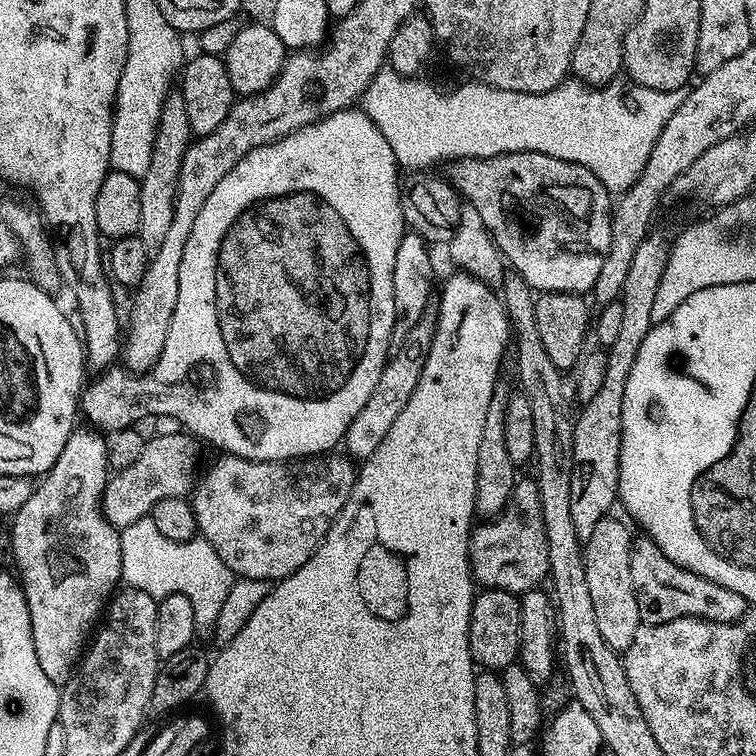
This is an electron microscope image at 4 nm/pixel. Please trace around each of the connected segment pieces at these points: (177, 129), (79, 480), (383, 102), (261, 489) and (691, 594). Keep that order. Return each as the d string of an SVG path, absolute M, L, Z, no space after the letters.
M179 91L168 93L162 106L162 114L158 118L158 130L154 138L154 150L150 154L150 170L140 180L142 194L142 218L138 222L138 236L145 250L151 254L162 246L166 238L170 221L174 218L174 198L178 190L178 170L182 168L182 158L194 137L190 130L190 118L186 118L186 106Z
M77 427L68 435L62 454L58 454L58 462L54 462L51 470L44 473L33 487L30 498L10 520L12 556L16 559L15 571L30 610L34 654L38 654L38 663L46 678L57 686L63 686L76 671L97 627L96 619L99 616L101 619L122 580L120 532L100 511L100 500L104 497L104 488L108 485L110 475L108 441L99 431L85 427Z
M385 66L380 69L380 72L368 84L368 88L364 91L362 97L362 110L374 122L374 126L378 130L382 130L382 138L386 142L390 142L390 150L394 150L393 161L401 169L407 170L428 170L431 169L431 164L436 164L439 160L448 160L447 162L455 162L457 160L465 160L467 156L474 158L490 158L491 156L501 156L502 154L510 154L511 152L537 152L538 154L550 154L550 158L562 158L566 162L574 162L578 166L586 166L586 170L590 170L590 174L594 174L594 178L598 178L598 182L602 182L602 186L608 189L609 193L622 194L634 181L638 178L638 174L642 174L642 170L646 166L646 160L650 158L650 152L654 150L654 142L658 138L658 134L662 130L662 126L666 126L666 122L670 118L670 114L674 114L674 110L678 110L678 106L684 101L685 93L678 92L663 92L662 90L650 90L642 87L641 84L634 84L627 78L617 78L611 80L608 84L593 86L591 84L583 84L581 80L569 78L563 80L554 90L543 92L542 94L526 94L525 92L515 92L514 90L502 90L501 88L492 88L489 84L479 82L467 82L461 88L456 88L453 92L439 92L432 84L427 84L424 78L409 78L396 71L391 66Z
M321 454L319 456L309 456L287 462L279 460L247 460L241 456L221 455L219 457L221 460L217 464L210 465L205 472L203 469L202 475L195 481L190 493L190 503L194 510L194 518L196 519L196 527L199 535L206 542L210 542L210 546L214 546L214 550L218 550L218 558L222 558L222 562L226 562L226 566L230 566L230 570L237 577L258 578L259 580L267 580L269 582L285 580L290 574L298 571L312 557L314 550L326 538L326 534L330 530L334 518L338 518L342 506L346 506L346 498L350 498L350 490L356 481L358 468L347 455L336 455Z
M640 534L632 541L630 554L630 578L634 578L634 594L638 602L638 614L641 621L646 624L661 624L674 622L674 618L702 618L710 622L730 622L742 619L750 607L748 600L742 598L734 590L726 590L726 586L718 586L718 582L710 582L710 578L702 578L666 558L662 550L647 534Z

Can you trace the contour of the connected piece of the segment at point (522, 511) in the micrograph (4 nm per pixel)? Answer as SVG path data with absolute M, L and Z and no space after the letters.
M517 479L516 491L508 499L508 505L504 507L503 512L499 516L491 517L487 522L477 523L473 527L472 536L468 539L468 557L472 563L473 581L481 589L497 588L498 590L523 594L532 588L541 587L549 579L548 543L542 522L542 502L535 479Z

